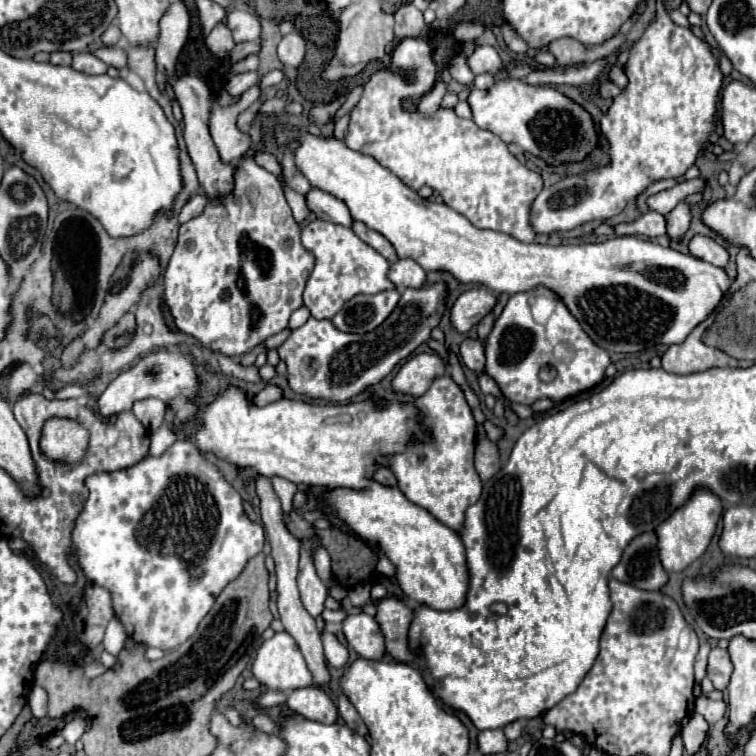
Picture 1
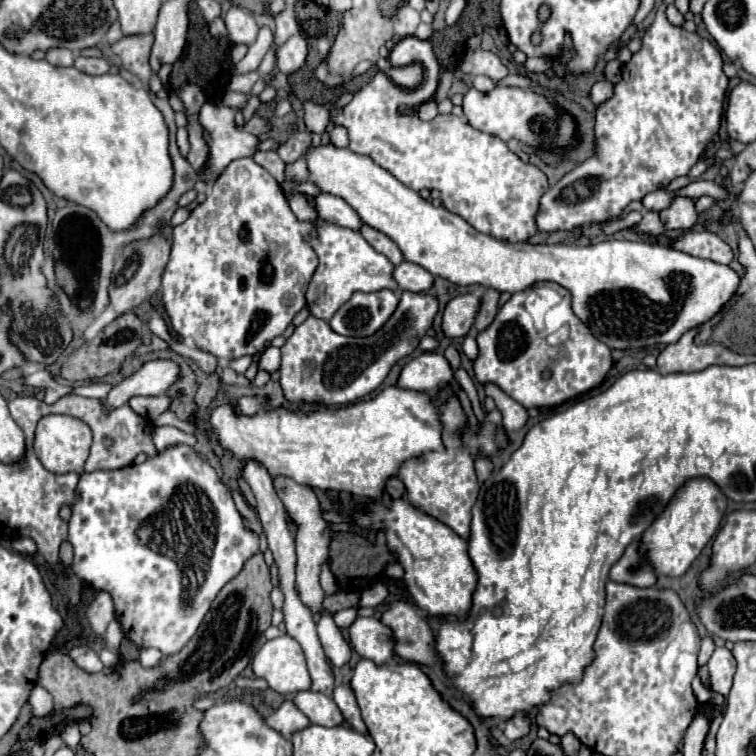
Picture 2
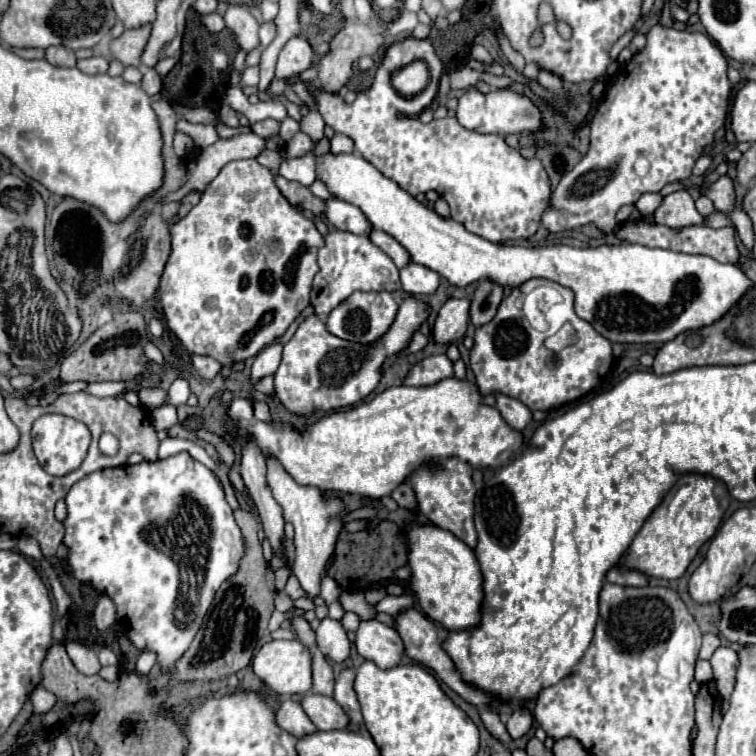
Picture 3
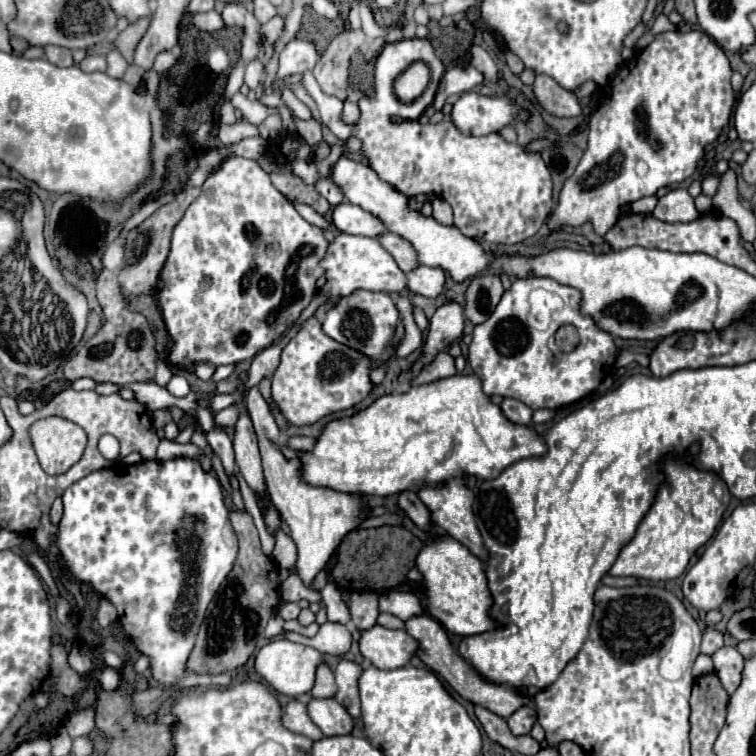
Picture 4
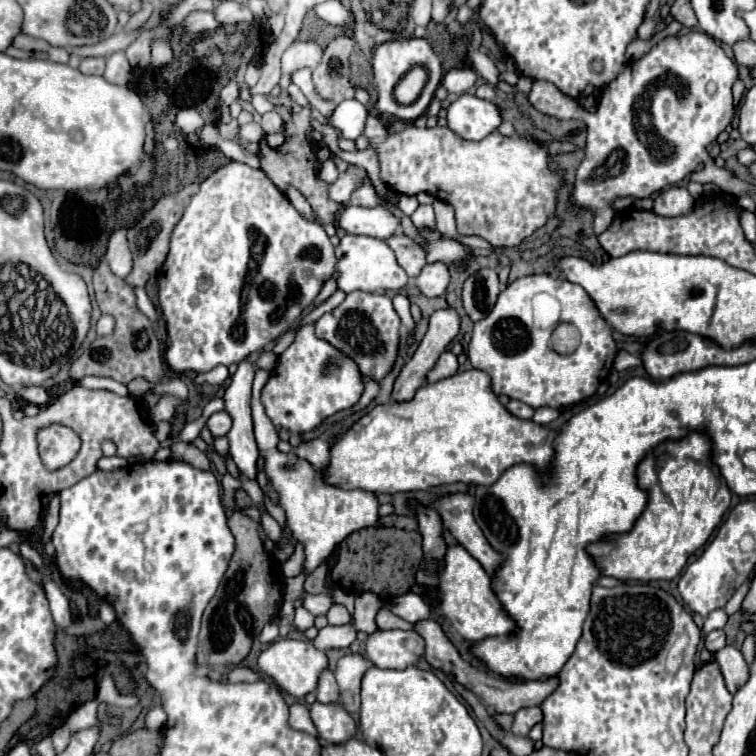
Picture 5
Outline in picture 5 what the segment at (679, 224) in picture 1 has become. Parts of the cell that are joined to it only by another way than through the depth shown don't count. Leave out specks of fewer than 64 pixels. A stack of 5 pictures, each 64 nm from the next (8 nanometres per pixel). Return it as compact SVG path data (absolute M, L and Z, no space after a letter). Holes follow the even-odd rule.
M674 186L654 198L654 214L658 216L676 218L690 214L690 210L694 210L694 198L686 188Z

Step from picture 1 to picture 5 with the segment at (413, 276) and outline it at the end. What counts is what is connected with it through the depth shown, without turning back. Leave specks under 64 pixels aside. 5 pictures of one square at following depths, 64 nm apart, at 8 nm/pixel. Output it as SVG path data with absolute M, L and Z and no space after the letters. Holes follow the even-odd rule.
M442 262L424 266L422 272L414 278L416 288L418 288L424 296L428 296L428 298L442 296L444 290L446 290L446 286L448 286L448 280L450 280L448 266L442 264Z

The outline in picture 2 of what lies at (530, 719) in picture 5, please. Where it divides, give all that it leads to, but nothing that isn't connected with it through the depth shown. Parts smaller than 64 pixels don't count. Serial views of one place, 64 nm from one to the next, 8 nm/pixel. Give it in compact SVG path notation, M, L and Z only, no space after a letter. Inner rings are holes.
M516 714L516 716L512 716L508 722L504 722L502 728L504 728L504 736L506 736L508 740L518 740L518 738L522 738L522 736L528 732L530 722L528 722L526 716Z

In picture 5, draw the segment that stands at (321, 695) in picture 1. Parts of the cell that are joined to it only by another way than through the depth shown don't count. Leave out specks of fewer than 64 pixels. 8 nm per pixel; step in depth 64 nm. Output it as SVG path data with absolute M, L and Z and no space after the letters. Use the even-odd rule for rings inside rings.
M314 702L310 706L310 716L320 732L320 736L328 744L342 744L356 734L356 724L352 716L336 702L322 704Z

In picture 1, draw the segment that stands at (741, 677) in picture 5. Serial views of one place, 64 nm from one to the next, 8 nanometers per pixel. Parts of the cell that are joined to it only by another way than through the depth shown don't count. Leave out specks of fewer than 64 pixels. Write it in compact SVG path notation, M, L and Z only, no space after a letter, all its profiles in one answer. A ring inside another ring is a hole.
M712 648L708 656L708 678L712 680L716 690L724 690L730 682L732 674L732 662L726 650L722 648Z

